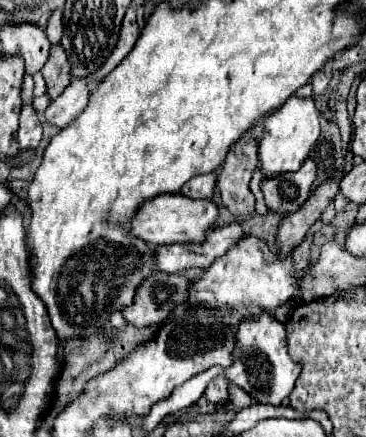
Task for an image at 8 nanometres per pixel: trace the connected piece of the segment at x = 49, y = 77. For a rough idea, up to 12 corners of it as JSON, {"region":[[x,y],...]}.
{"region":[[51,46],[41,70],[49,98],[71,82],[71,68],[61,46]]}

